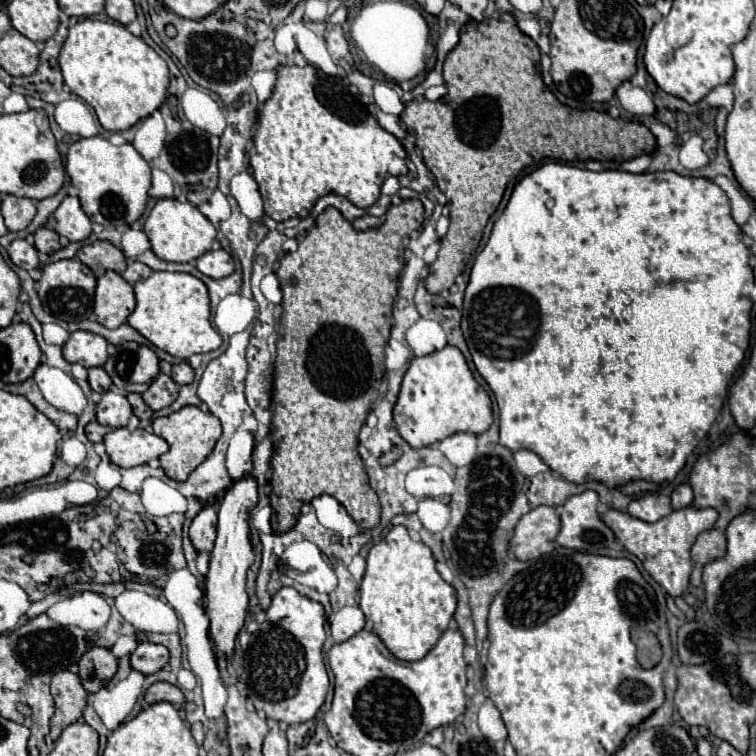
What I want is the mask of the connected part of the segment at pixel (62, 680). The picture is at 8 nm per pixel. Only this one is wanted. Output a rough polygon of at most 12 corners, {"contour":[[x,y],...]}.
{"contour":[[78,674],[52,676],[56,712],[50,738],[80,720],[88,694]]}

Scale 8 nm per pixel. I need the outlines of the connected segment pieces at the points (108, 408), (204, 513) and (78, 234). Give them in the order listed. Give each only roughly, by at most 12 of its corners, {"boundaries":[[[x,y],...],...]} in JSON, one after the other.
{"boundaries":[[[104,392],[96,406],[102,426],[128,424],[132,406],[124,394]],[[204,506],[190,526],[198,552],[216,540],[216,506]],[[66,196],[52,228],[70,242],[90,236],[92,222],[80,200]]]}

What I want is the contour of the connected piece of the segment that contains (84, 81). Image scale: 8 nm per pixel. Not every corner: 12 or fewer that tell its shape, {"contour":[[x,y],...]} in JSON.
{"contour":[[78,20],[58,62],[106,130],[166,100],[166,62],[118,22]]}

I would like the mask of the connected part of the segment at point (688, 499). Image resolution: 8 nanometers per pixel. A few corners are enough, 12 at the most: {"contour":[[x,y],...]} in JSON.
{"contour":[[676,486],[672,492],[672,508],[692,504],[692,488]]}

